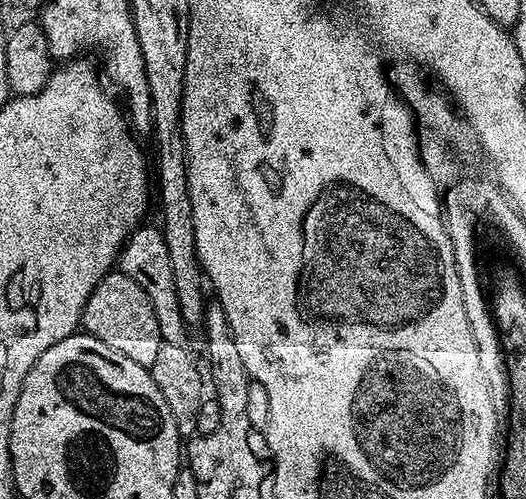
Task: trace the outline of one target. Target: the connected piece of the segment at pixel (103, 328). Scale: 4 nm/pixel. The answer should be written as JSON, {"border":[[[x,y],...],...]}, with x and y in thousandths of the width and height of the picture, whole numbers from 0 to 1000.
{"border":[[[211,543],[173,583],[158,615],[152,657],[196,687],[217,711],[241,711],[255,727],[281,733],[295,727],[302,695],[310,689],[302,647],[279,583],[234,545]]]}

